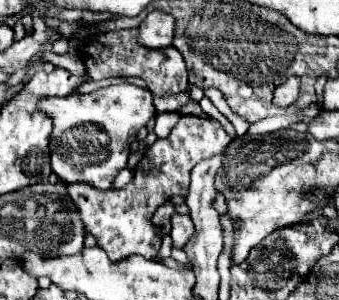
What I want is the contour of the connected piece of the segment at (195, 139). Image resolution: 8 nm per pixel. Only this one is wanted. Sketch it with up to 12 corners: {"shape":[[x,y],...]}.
{"shape":[[181,116],[121,190],[67,184],[87,232],[117,262],[153,260],[153,214],[187,196],[191,168],[231,142]]}

